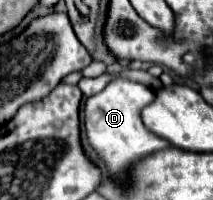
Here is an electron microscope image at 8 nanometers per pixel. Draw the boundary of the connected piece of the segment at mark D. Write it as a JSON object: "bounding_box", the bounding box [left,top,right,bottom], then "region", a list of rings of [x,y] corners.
{"bounding_box":[84,77,170,177],"region":[[[126,77],[112,79],[100,93],[86,99],[84,105],[84,125],[90,145],[96,149],[98,157],[106,163],[106,169],[114,177],[122,177],[122,173],[136,163],[138,159],[166,149],[170,143],[152,131],[148,131],[142,123],[140,111],[154,97],[154,91],[142,83],[130,81]]]}

